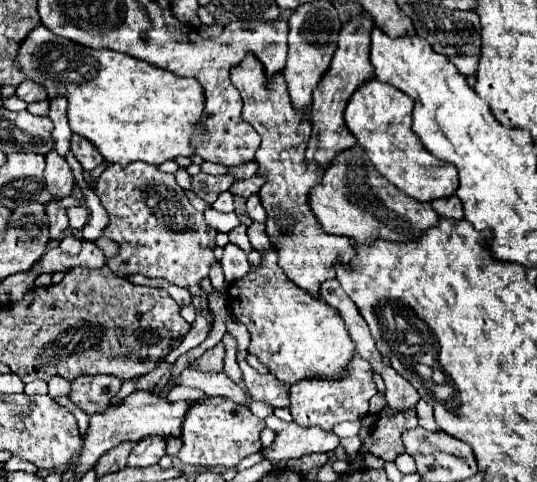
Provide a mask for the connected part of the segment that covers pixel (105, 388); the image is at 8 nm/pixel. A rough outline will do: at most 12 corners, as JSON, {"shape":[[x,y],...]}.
{"shape":[[109,374],[73,382],[71,400],[87,414],[101,414],[121,390]]}

